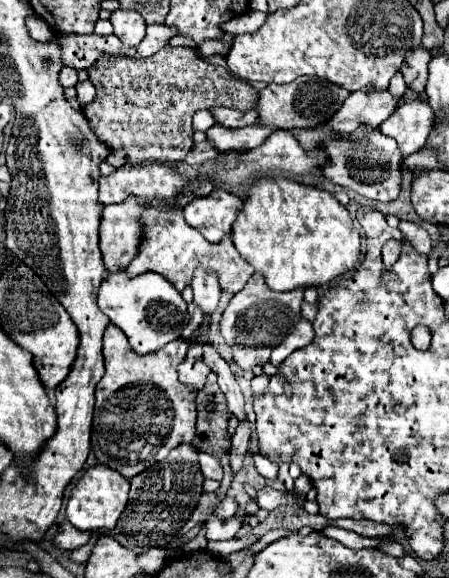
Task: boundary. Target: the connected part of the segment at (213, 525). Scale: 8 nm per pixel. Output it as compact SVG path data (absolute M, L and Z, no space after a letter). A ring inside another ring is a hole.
M207 516L205 524L207 524L207 532L205 532L207 540L231 540L237 534L237 530L241 528L241 520L235 516L229 520L221 520L217 516Z

